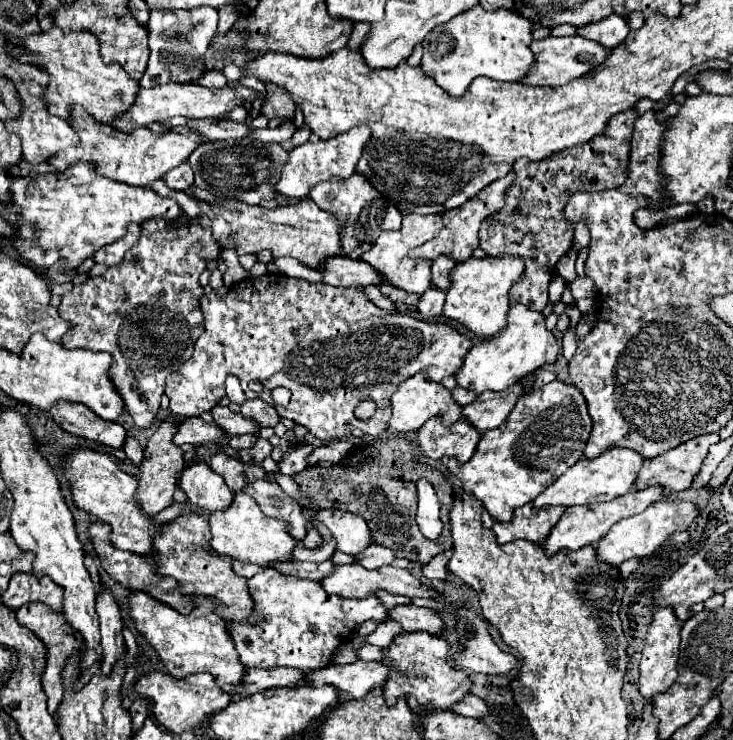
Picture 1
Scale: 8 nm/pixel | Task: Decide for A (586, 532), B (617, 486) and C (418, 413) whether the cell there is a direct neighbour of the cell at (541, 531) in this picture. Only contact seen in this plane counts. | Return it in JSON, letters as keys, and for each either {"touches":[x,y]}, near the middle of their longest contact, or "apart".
{"A":{"touches":[554,525]},"B":{"touches":[547,506]},"C":"apart"}

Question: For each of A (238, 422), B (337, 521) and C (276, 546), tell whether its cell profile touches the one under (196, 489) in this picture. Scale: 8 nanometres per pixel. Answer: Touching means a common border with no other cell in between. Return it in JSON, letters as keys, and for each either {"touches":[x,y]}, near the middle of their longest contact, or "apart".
{"A":"apart","B":"apart","C":{"touches":[226,507]}}

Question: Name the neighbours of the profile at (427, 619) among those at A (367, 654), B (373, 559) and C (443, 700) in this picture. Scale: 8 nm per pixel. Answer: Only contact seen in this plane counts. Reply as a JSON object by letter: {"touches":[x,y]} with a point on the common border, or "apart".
{"A":"apart","B":"apart","C":{"touches":[419,630]}}

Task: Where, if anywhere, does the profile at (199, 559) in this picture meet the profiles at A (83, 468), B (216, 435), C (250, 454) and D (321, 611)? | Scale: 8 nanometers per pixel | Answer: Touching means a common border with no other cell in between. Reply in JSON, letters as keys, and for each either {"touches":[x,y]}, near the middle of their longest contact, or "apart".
{"A":{"touches":[154,539]},"B":"apart","C":"apart","D":{"touches":[253,606]}}

